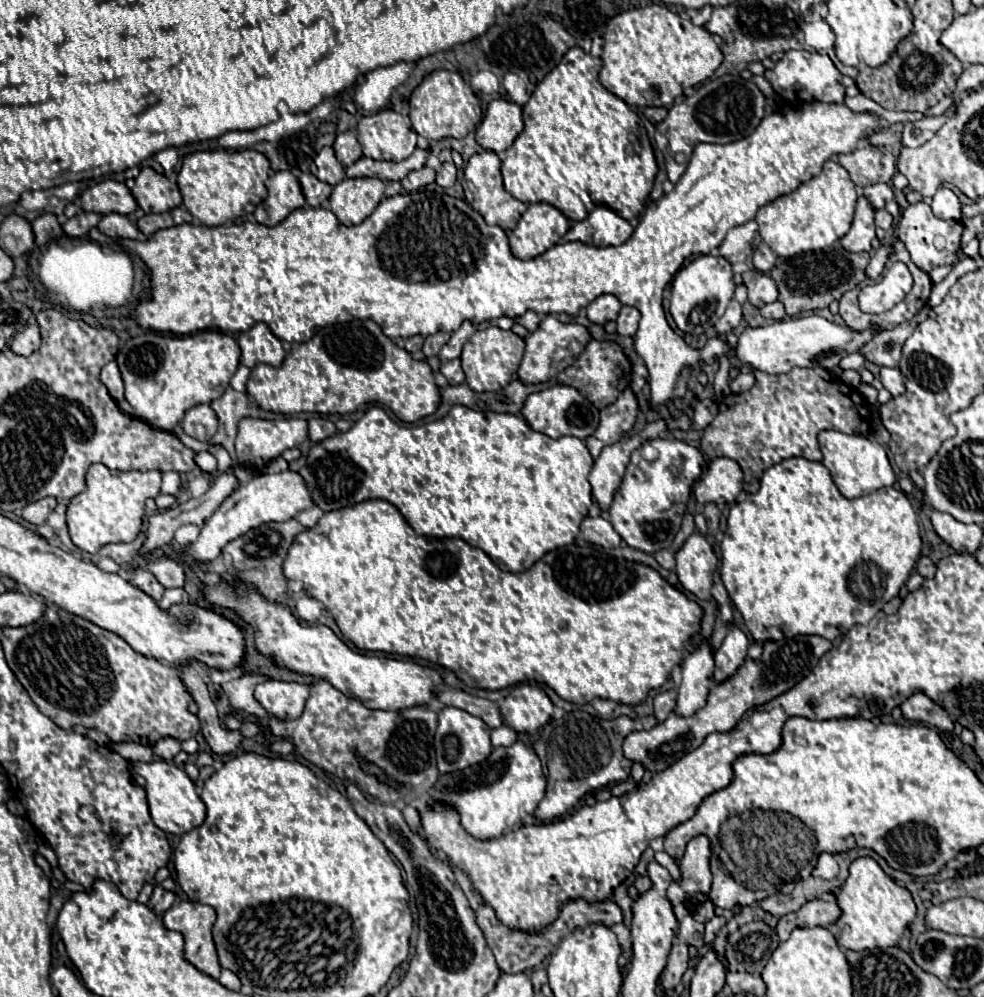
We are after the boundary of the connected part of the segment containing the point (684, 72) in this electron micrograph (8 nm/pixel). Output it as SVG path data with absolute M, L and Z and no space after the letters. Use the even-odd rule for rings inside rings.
M649 4L645 8L635 8L613 16L605 30L603 44L603 70L599 74L599 82L625 100L633 108L649 108L649 106L671 106L677 96L683 94L685 88L703 82L713 76L713 72L723 62L723 54L719 46L713 42L713 36L699 26L693 26L689 18L671 12L661 4Z

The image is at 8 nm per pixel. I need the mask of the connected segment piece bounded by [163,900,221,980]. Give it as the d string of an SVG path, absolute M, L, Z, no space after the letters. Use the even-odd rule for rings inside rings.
M193 900L177 902L163 914L165 928L177 930L185 938L183 958L203 974L217 980L221 966L211 938L213 922L215 922L215 910L211 906L203 906Z

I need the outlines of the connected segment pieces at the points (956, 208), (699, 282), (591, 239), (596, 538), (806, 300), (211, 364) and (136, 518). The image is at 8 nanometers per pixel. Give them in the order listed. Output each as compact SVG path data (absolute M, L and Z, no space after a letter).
M939 188L931 200L931 210L941 220L959 220L961 218L961 202L949 188Z
M703 254L695 260L691 260L687 266L683 266L675 278L671 288L671 316L679 330L689 332L693 336L699 336L713 328L713 324L723 316L729 300L733 298L735 282L733 282L733 270L731 264L723 256L711 256Z
M597 206L585 220L575 222L563 240L577 240L589 246L619 246L633 234L631 224L607 206Z
M585 516L581 522L581 534L587 542L603 546L603 548L615 548L621 544L621 536L613 530L611 522L603 516Z
M833 246L823 252L807 252L807 254L799 254L795 258L783 260L777 266L773 266L769 274L777 282L779 302L785 306L785 312L789 316L795 316L801 312L827 308L833 300L839 300L843 292L857 288L861 280L865 278L867 262L869 262L867 252L851 254L851 252L845 252L841 246Z
M203 330L189 336L147 332L129 338L117 354L117 366L125 380L125 400L133 406L133 416L157 430L173 430L183 414L197 404L211 404L229 386L239 366L239 344L217 330Z
M93 464L87 472L87 490L71 498L67 506L69 536L75 546L89 554L111 542L133 542L143 526L145 500L161 492L161 472L119 472L103 464Z

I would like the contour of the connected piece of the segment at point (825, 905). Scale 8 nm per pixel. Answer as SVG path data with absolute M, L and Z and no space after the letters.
M826 893L816 900L805 902L797 912L785 914L779 922L777 922L777 936L781 942L785 942L789 938L789 932L793 928L803 928L803 926L825 926L829 928L837 918L839 918L839 908L834 894Z

